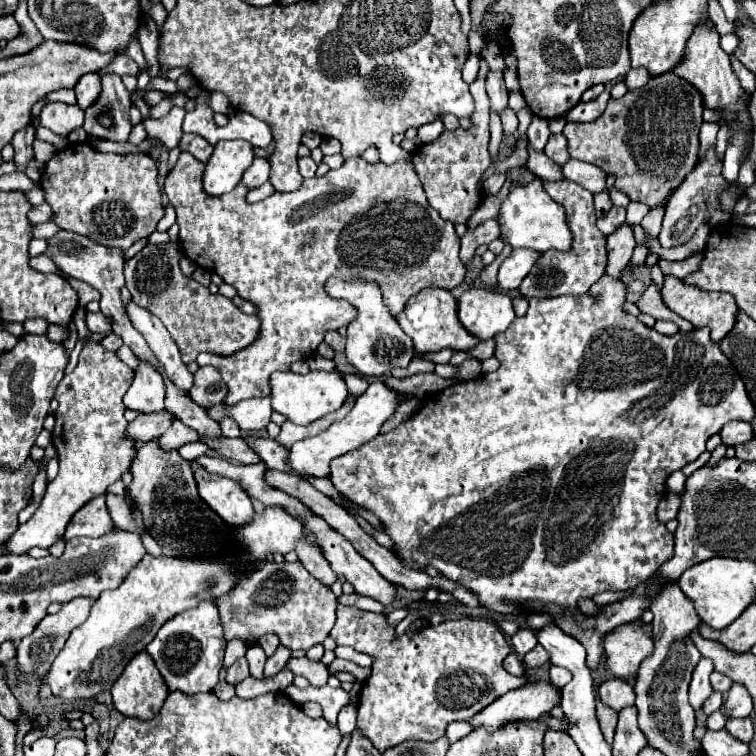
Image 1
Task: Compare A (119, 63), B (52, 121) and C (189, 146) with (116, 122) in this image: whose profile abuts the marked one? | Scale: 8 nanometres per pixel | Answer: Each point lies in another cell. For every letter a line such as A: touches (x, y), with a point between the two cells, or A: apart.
A: touches (111, 74)
B: touches (84, 119)
C: apart

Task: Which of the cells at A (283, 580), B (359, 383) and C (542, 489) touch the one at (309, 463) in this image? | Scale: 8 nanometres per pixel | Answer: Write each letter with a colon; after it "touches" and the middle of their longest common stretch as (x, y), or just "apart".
A: apart
B: touches (365, 389)
C: touches (348, 452)

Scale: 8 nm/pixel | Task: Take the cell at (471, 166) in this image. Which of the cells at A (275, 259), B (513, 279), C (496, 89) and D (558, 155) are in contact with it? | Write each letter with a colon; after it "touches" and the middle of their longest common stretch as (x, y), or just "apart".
A: touches (426, 196)
B: apart
C: touches (486, 90)
D: apart

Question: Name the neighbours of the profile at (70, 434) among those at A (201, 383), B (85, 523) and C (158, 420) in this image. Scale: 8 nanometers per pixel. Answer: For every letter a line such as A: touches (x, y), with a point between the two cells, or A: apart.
A: apart
B: touches (78, 510)
C: touches (126, 435)

